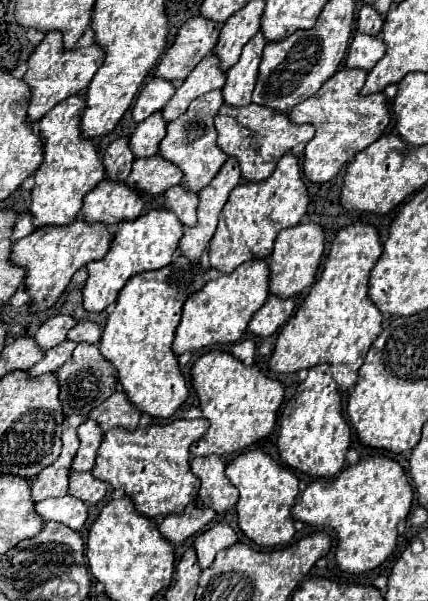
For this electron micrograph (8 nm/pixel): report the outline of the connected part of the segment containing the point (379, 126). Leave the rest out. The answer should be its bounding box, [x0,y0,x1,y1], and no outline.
[289,70,391,182]

